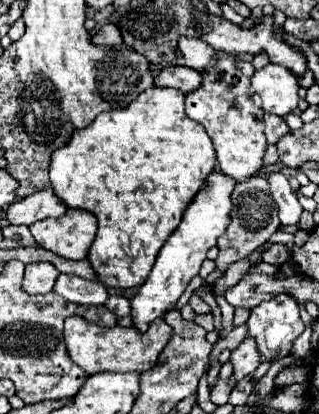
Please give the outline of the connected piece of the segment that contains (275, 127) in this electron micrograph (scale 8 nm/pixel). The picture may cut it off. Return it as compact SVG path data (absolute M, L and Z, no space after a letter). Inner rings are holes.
M266 114L264 116L264 124L266 124L266 140L272 146L278 144L278 140L290 132L290 126L284 122L284 118L278 118L274 114L272 116Z

